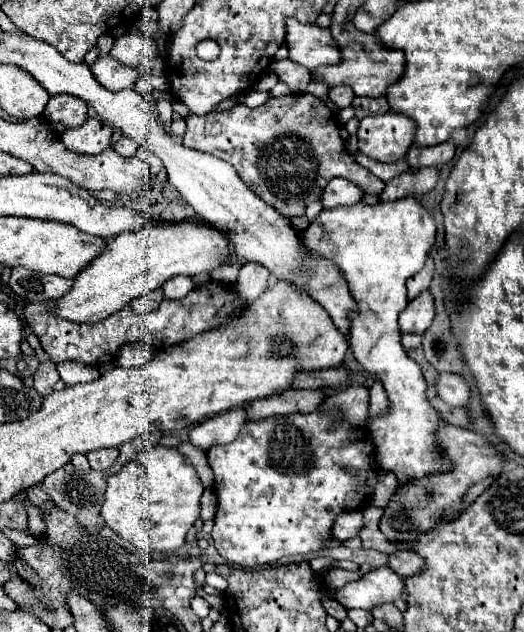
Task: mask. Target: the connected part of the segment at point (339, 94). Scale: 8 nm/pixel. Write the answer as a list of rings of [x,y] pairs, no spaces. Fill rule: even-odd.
[[[343,87],[343,89],[331,89],[331,91],[329,91],[329,101],[335,103],[339,109],[349,107],[351,101],[353,101],[353,97],[355,97],[355,95],[353,95],[351,89],[347,89],[347,87]]]

